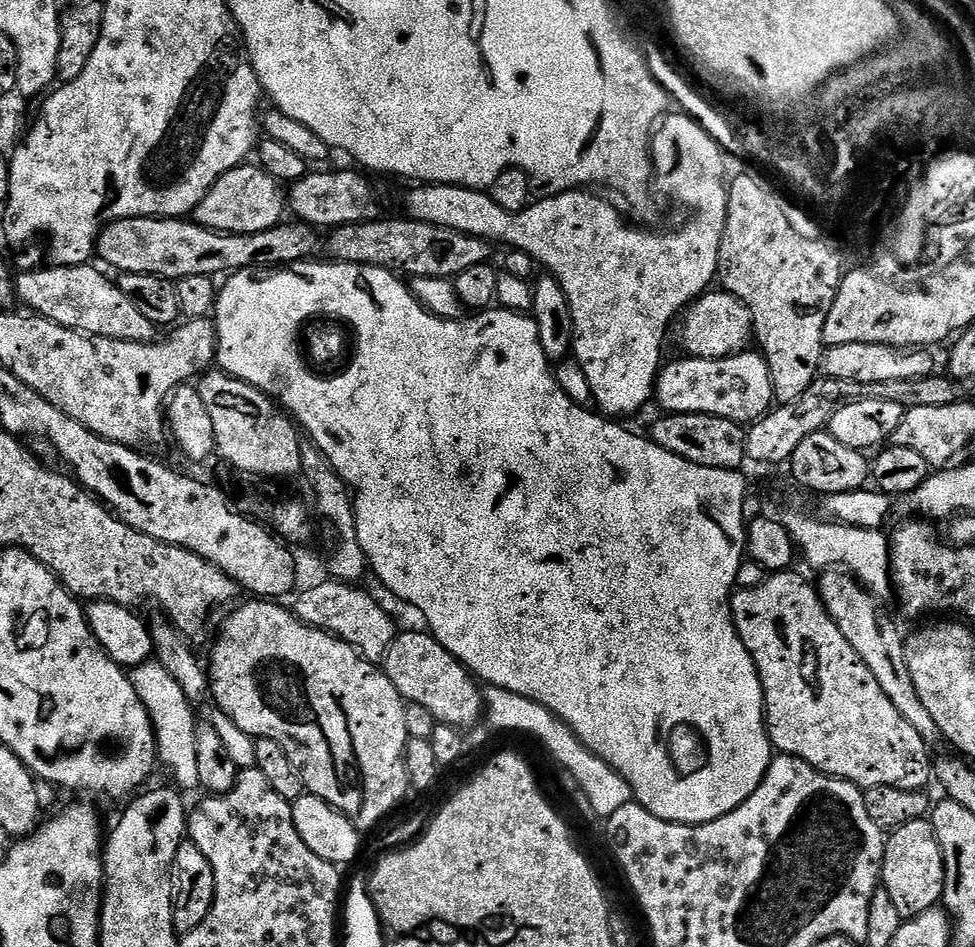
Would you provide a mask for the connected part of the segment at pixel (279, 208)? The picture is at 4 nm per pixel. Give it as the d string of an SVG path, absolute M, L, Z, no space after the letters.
M245 162L240 167L222 174L218 182L206 194L204 201L196 208L194 219L197 224L204 228L209 228L215 232L225 232L226 234L258 234L276 227L286 216L286 192L280 181L274 179L264 168L252 162Z

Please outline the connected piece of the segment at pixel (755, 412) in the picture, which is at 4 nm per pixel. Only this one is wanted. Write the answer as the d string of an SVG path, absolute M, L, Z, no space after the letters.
M756 350L740 352L726 359L685 357L661 369L654 393L665 413L714 414L739 424L752 424L771 411L775 396L768 363Z

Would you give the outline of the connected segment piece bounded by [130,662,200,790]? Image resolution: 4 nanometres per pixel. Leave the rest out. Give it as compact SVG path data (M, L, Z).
M159 662L140 664L131 669L132 685L146 710L150 714L152 728L156 732L156 751L159 763L173 776L175 787L180 790L184 788L200 788L198 778L198 750L196 749L196 725L198 717L194 709L193 701L170 678L170 670L166 670Z

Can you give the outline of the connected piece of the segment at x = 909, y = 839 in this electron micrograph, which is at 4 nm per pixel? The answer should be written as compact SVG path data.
M927 819L906 822L884 841L882 886L890 894L898 914L913 920L918 914L937 907L944 898L944 859L931 823Z

